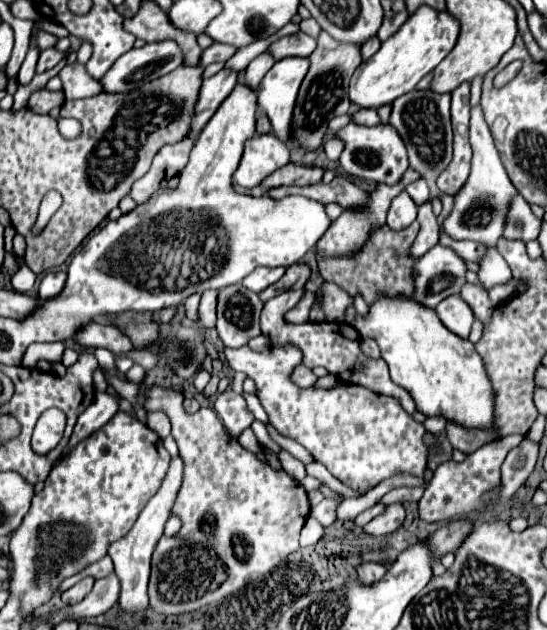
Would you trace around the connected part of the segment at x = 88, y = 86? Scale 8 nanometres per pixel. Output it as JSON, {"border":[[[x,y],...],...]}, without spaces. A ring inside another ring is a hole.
{"border":[[[78,61],[68,63],[60,69],[58,77],[62,79],[62,91],[66,99],[82,99],[82,97],[94,97],[102,93],[102,83],[88,75],[86,67]]]}

